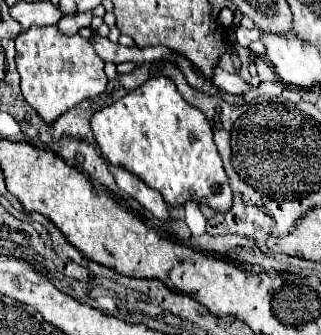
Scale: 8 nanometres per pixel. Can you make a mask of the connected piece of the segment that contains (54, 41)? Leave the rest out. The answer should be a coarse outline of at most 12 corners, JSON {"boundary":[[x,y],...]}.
{"boundary":[[16,38],[26,102],[48,124],[108,84],[90,40]]}

